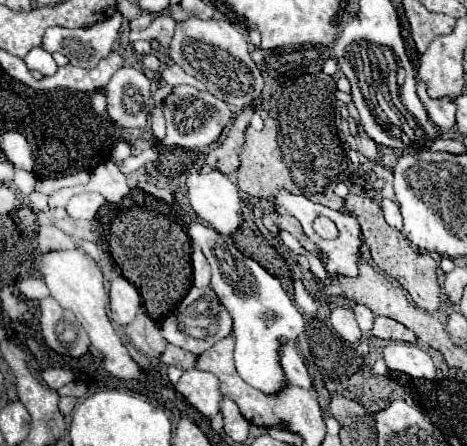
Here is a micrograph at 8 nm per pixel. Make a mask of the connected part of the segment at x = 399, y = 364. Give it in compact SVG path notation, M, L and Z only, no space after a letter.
M392 342L384 348L384 360L390 370L400 370L412 378L436 378L436 366L432 358L418 344Z

